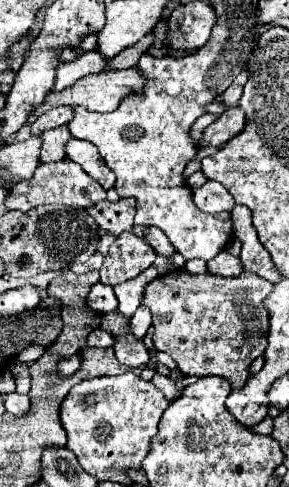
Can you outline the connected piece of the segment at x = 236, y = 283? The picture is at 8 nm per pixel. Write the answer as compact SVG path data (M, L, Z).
M179 272L175 278L169 278L169 274L157 276L153 282L147 284L143 302L153 314L153 346L155 350L167 352L177 368L185 376L220 376L230 382L232 387L241 388L250 378L247 366L251 360L261 356L267 348L267 328L269 328L269 316L267 308L263 306L263 298L271 292L271 282L251 274L243 272L237 278L219 278L209 272L193 276L189 272Z

